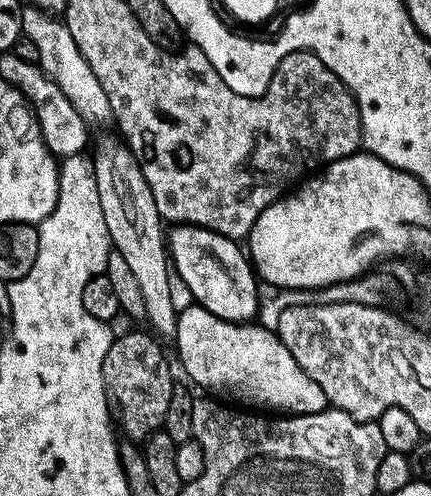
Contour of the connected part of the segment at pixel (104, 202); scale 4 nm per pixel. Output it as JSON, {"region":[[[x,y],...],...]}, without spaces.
{"region":[[[117,137],[106,138],[98,146],[98,151],[92,154],[94,160],[94,190],[100,192],[100,212],[102,213],[102,225],[105,237],[109,238],[110,245],[128,263],[128,269],[132,271],[132,277],[140,288],[140,296],[144,299],[146,309],[145,321],[150,322],[149,329],[159,339],[173,339],[178,327],[178,311],[172,306],[171,287],[168,285],[169,274],[172,271],[168,259],[168,238],[164,233],[164,223],[158,215],[156,200],[152,200],[152,188],[148,180],[144,180],[144,172],[140,164],[134,159],[134,153],[125,141]]]}

